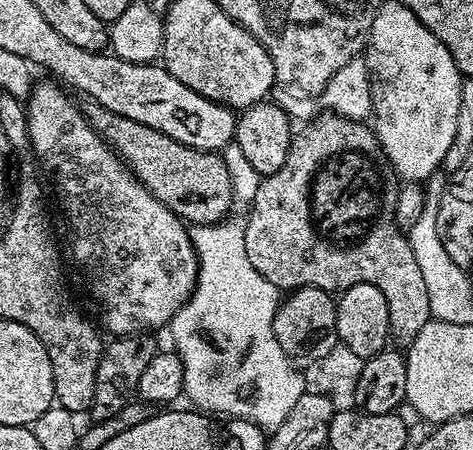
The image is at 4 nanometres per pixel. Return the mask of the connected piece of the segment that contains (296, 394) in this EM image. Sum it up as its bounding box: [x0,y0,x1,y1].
[167,220,306,432]

